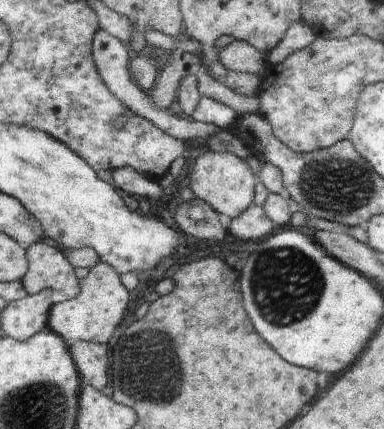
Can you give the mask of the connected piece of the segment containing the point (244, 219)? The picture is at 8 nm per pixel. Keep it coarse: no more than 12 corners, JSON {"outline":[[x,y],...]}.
{"outline":[[252,205],[232,220],[229,235],[257,241],[276,225],[262,207]]}

